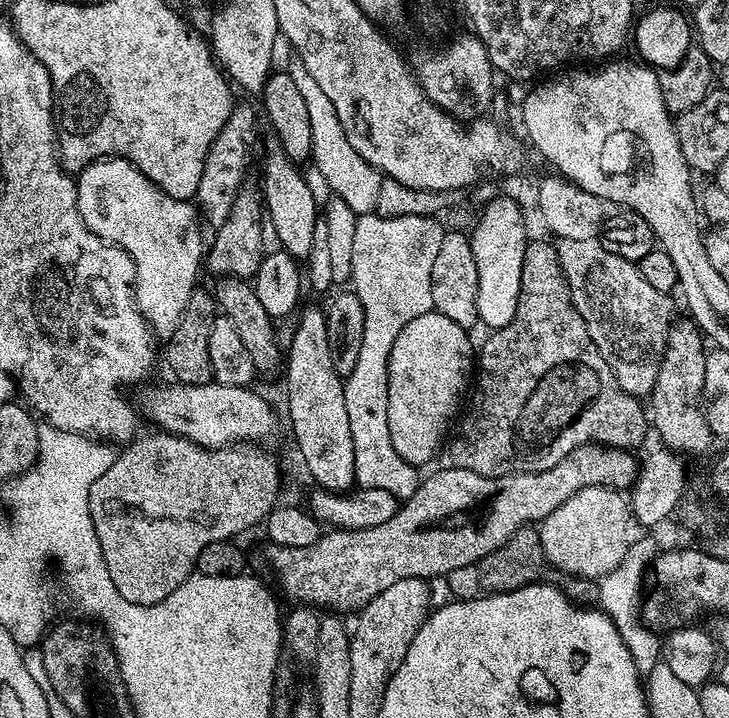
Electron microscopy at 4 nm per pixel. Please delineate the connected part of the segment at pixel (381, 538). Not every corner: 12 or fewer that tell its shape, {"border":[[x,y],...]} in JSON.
{"border":[[627,448],[541,472],[425,475],[390,522],[269,543],[297,605],[352,614],[479,565],[570,494],[636,483]]}

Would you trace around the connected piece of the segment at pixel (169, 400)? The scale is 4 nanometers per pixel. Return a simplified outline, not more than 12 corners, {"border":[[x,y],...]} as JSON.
{"border":[[156,384],[138,408],[203,448],[264,442],[276,412],[251,387]]}

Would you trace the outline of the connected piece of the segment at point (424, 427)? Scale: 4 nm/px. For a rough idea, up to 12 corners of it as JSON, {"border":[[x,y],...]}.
{"border":[[433,310],[388,367],[390,442],[430,463],[461,411],[474,344]]}

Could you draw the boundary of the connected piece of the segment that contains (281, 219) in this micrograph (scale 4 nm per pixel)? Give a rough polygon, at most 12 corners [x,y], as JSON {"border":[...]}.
{"border":[[265,127],[260,188],[283,251],[309,256],[319,207],[301,167]]}

